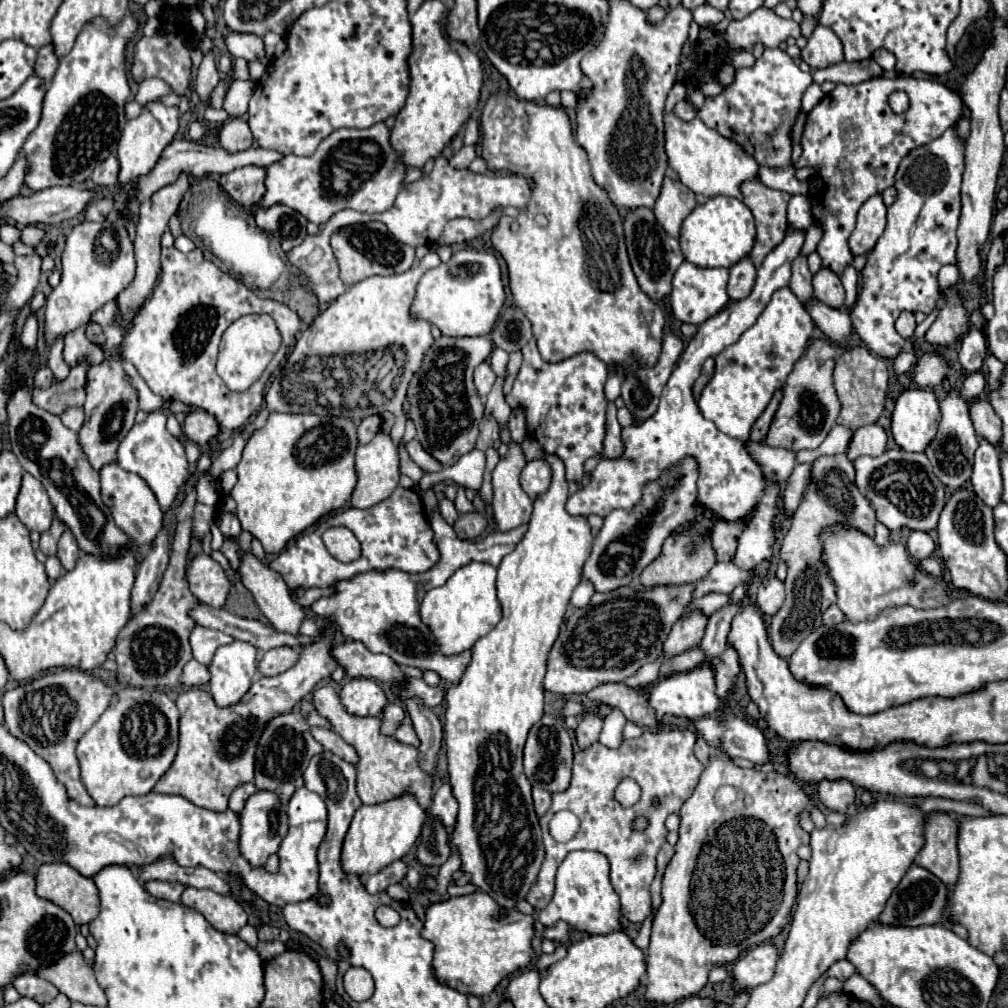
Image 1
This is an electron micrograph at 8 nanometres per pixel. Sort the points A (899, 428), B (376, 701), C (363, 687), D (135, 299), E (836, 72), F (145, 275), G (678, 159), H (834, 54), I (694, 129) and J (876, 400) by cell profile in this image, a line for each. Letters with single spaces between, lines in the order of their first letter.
A
B C
D F
E
G I
H
J

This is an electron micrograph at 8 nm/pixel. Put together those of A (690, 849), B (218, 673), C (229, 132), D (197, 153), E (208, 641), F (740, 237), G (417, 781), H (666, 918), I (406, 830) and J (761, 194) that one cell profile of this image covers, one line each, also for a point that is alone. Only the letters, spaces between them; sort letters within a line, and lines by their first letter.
A H
B
C
D
E
F
G
I
J

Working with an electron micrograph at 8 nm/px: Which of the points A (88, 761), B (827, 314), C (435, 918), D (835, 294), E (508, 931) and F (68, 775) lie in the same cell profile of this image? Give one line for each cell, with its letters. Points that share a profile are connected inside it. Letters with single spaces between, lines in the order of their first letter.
A
B
C E
D
F

